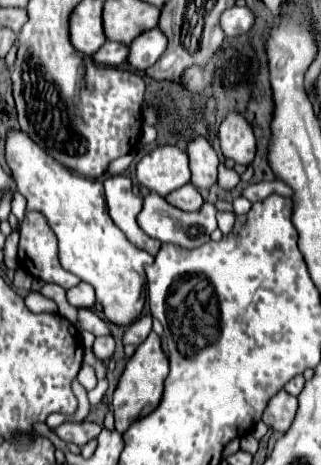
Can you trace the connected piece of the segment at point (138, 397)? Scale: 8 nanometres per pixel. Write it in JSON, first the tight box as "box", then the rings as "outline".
{"box":[112,331,168,433],"outline":[[[152,331],[146,341],[136,349],[136,353],[128,359],[126,369],[116,385],[116,391],[112,395],[112,411],[114,411],[114,425],[118,433],[124,433],[136,419],[146,417],[148,413],[152,413],[160,399],[162,399],[162,391],[164,391],[164,379],[168,375],[168,359],[162,351],[160,345],[160,337]]]}

